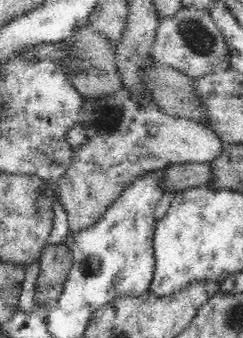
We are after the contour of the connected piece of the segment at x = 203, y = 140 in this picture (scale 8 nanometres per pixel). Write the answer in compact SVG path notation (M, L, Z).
M123 86L123 90L118 92L116 95L111 95L110 97L103 97L96 101L88 101L84 99L85 104L82 108L80 114L80 123L86 127L86 137L88 137L88 142L74 148L72 152L72 163L68 168L68 171L56 182L56 193L58 193L58 198L60 203L64 205L64 211L66 211L68 217L68 224L70 231L84 230L85 228L90 228L93 224L96 224L98 220L103 217L103 214L108 210L108 207L124 192L124 189L137 180L139 177L144 176L146 173L152 173L154 171L162 170L165 167L170 167L174 164L187 164L187 163L200 163L207 164L212 163L223 150L223 140L212 130L212 128L202 124L199 120L194 120L193 118L176 118L175 116L170 116L162 113L160 107L156 103L146 103L144 97L136 97L132 95L132 91L128 91L126 87Z

